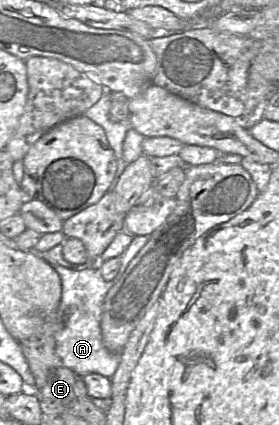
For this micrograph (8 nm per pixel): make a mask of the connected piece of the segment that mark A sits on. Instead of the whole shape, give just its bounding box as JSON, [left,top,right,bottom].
[53,265,120,378]

